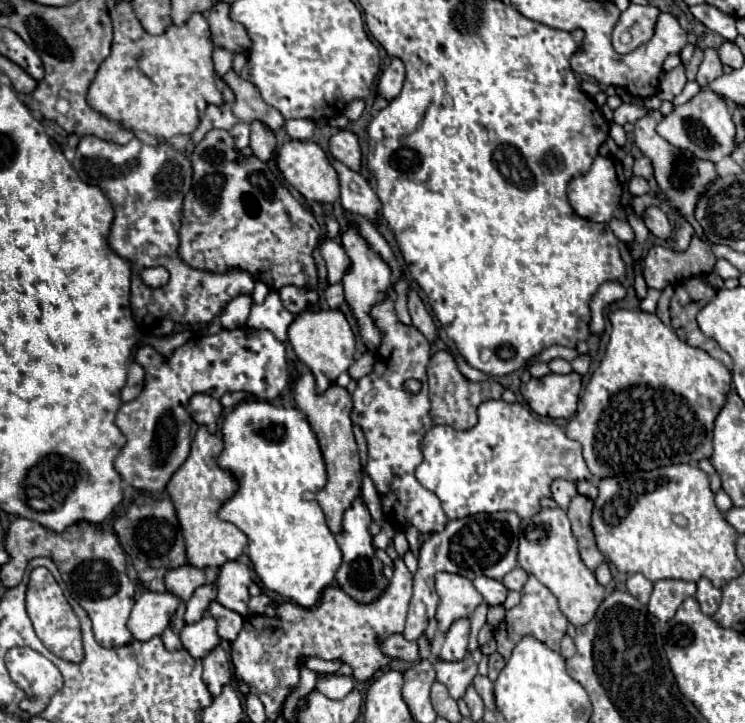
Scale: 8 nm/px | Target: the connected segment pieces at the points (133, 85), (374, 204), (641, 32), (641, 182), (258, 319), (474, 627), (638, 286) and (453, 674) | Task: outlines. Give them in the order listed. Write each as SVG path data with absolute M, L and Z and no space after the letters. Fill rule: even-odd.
M116 2L110 10L110 18L114 24L114 40L110 56L100 64L94 82L88 90L88 104L108 116L110 120L122 122L132 132L148 132L160 140L170 140L176 134L192 134L200 122L202 110L210 104L222 102L222 94L214 82L214 64L212 50L214 44L210 40L210 30L206 18L196 12L182 26L168 26L164 34L152 36L148 34L140 20L134 14L130 2Z
M334 160L332 166L338 172L338 180L340 180L340 198L342 198L342 206L348 212L360 214L364 216L368 222L376 224L378 222L378 214L380 214L380 200L374 192L374 188L370 186L370 182L358 174L352 172L350 168L346 168L342 162Z
M630 4L622 12L620 22L616 24L616 28L612 32L614 50L620 54L628 54L634 48L638 48L640 44L644 44L646 40L650 40L658 14L660 14L660 10L650 4L648 6Z
M633 176L628 182L628 191L632 196L641 196L650 191L649 183L641 177Z
M270 292L262 304L252 304L250 316L248 316L248 326L250 328L264 328L270 330L280 342L288 338L288 326L292 324L294 314L290 314L276 292Z
M480 604L480 606L472 612L472 616L468 618L468 620L470 620L470 644L468 644L470 652L478 648L478 640L476 640L476 638L478 638L480 628L486 624L486 612L488 612L488 606L486 606L486 604Z
M636 262L636 264L634 264L634 268L636 268L636 282L634 282L634 290L636 290L638 298L642 300L642 298L646 296L648 286L646 286L646 282L644 282L644 278L642 278L642 266L640 266L640 262Z
M466 656L460 662L442 662L436 660L434 668L436 668L436 678L438 682L442 682L450 696L454 700L460 700L466 692L466 688L472 684L474 676L476 676L476 660L472 656Z

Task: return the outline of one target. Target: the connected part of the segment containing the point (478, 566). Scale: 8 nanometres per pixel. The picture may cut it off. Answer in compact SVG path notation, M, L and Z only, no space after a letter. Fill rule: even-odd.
M494 512L466 516L464 520L450 520L442 532L436 532L424 540L418 558L418 570L414 574L414 592L406 616L406 628L402 632L404 638L418 640L426 630L428 620L436 614L438 594L434 588L434 576L438 572L460 572L460 566L466 566L466 578L470 580L480 574L502 580L512 568L516 568L518 534L520 518L514 512Z

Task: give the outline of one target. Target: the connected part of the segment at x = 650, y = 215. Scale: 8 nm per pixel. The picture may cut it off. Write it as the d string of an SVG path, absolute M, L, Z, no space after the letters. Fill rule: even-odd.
M656 206L648 208L646 214L644 214L644 224L646 224L646 228L648 228L654 236L658 236L658 238L662 238L662 240L670 240L670 236L672 236L672 226L670 226L666 214L664 214L660 208L656 208Z

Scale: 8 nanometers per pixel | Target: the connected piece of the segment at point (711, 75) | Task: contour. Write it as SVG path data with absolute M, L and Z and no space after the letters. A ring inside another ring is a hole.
M706 48L704 50L704 60L698 68L698 74L696 74L696 80L706 86L708 82L712 82L714 78L718 78L722 74L722 62L720 62L720 56L714 48Z

